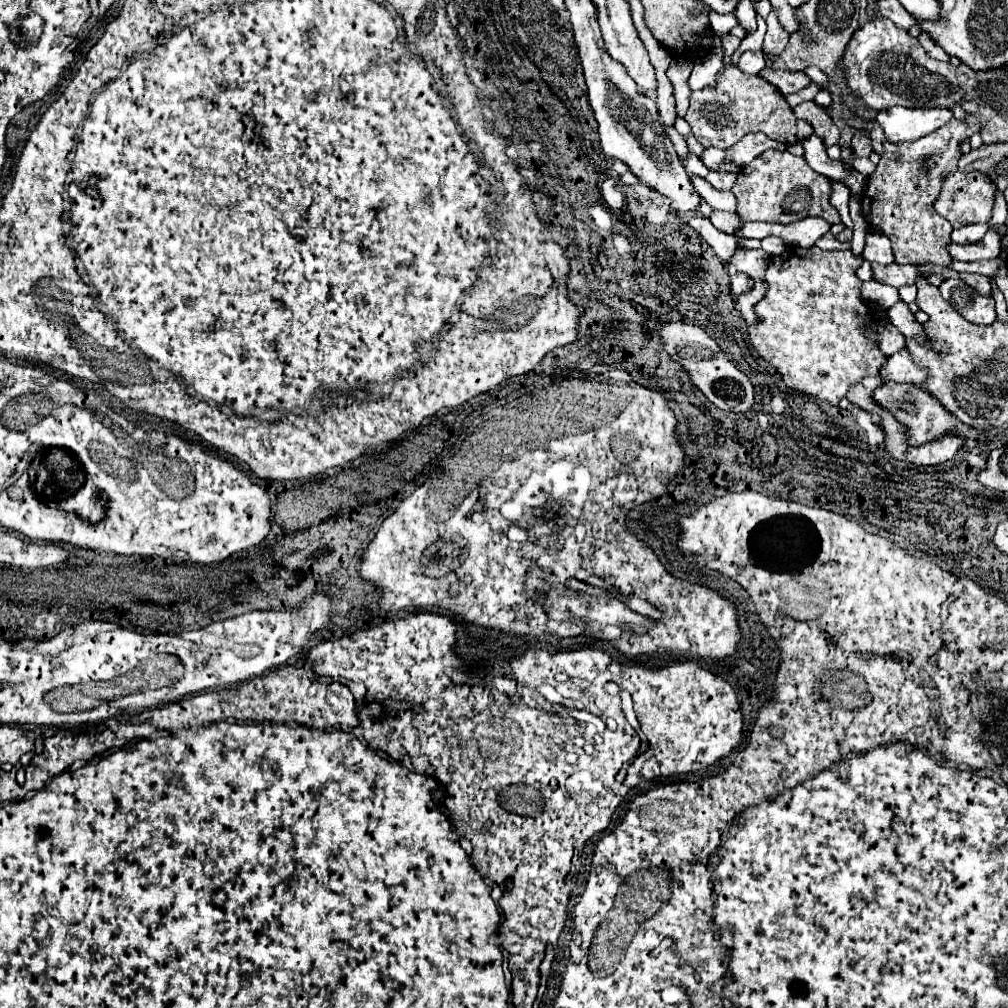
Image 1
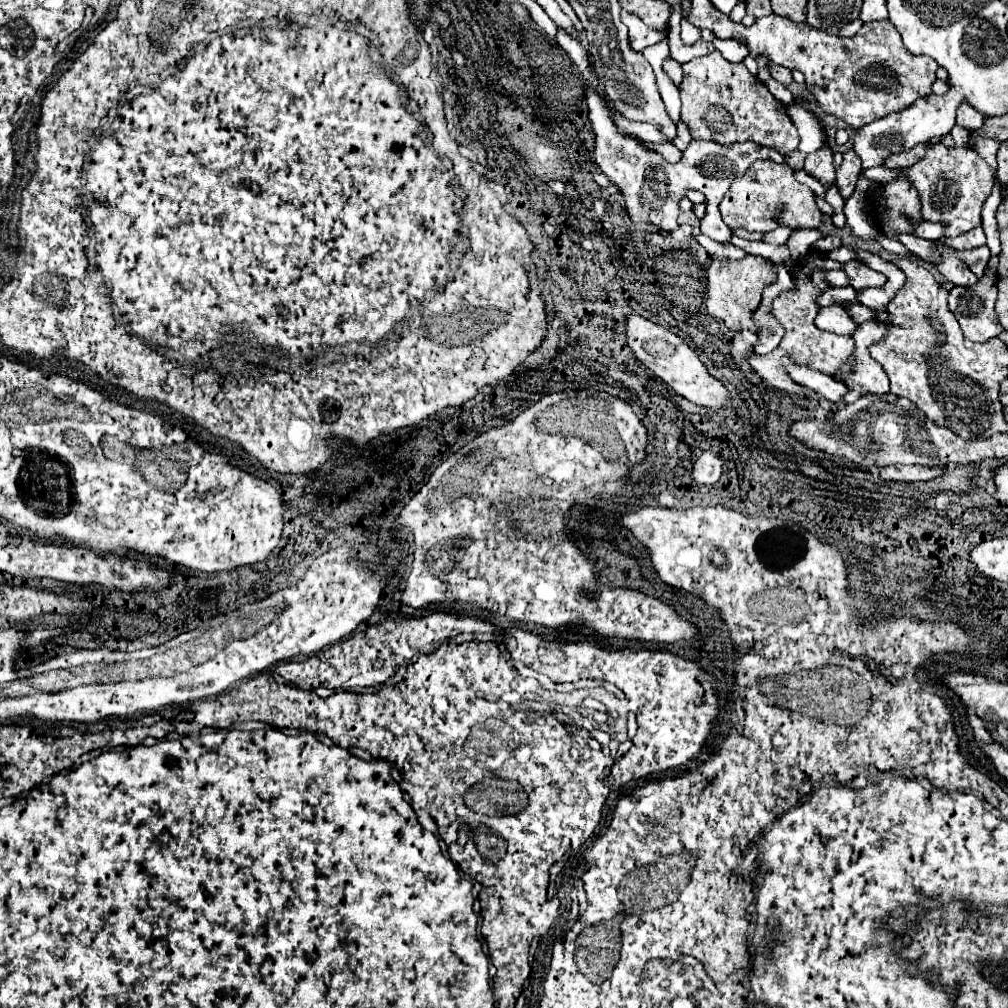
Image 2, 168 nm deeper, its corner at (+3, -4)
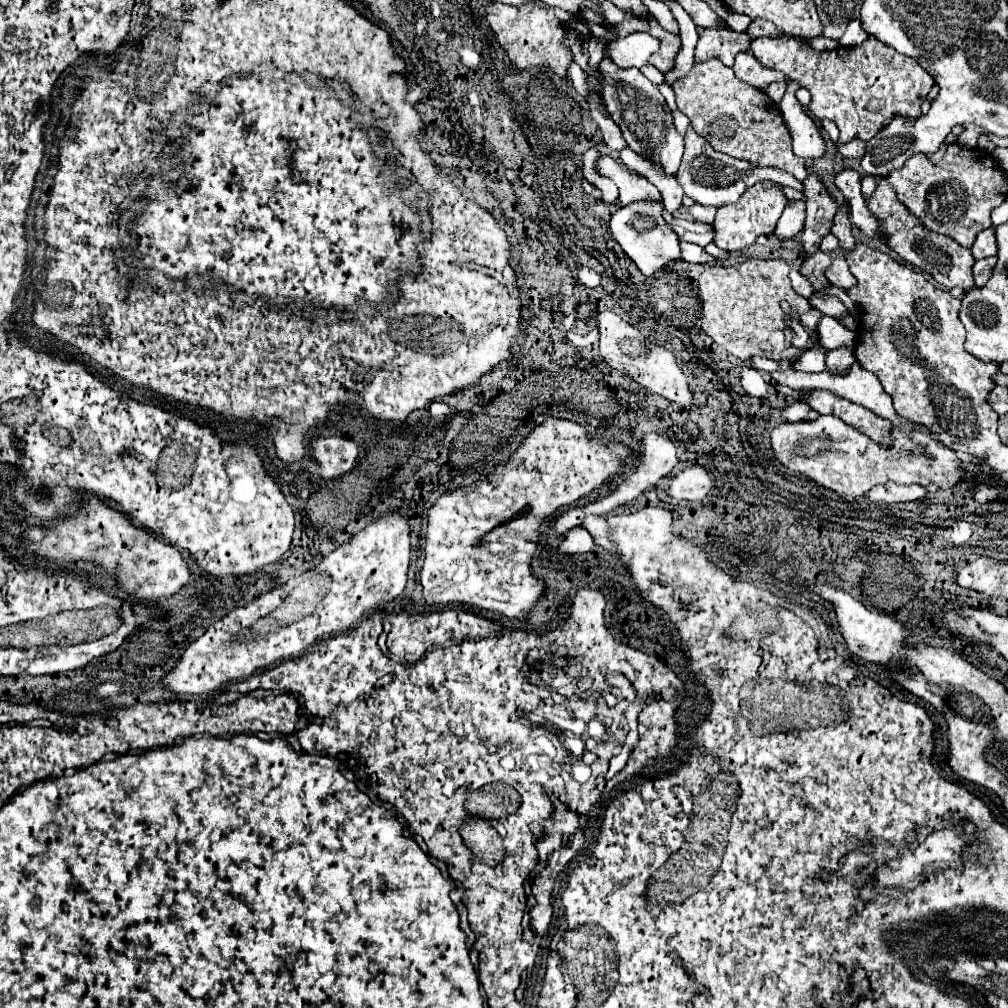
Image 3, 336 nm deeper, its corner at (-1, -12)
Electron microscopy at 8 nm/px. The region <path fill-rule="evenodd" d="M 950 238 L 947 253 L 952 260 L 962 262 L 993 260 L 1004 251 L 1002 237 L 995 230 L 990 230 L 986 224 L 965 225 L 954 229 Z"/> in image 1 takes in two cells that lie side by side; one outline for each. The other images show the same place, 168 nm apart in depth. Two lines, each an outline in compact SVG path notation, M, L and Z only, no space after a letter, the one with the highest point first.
M986 224L965 225L952 231L951 242L960 245L977 243L980 239L983 239L988 230L990 230L990 227Z
M988 230L983 239L977 243L960 245L951 242L947 244L947 253L951 259L962 262L993 260L1002 251L1004 251L1002 237L995 230Z

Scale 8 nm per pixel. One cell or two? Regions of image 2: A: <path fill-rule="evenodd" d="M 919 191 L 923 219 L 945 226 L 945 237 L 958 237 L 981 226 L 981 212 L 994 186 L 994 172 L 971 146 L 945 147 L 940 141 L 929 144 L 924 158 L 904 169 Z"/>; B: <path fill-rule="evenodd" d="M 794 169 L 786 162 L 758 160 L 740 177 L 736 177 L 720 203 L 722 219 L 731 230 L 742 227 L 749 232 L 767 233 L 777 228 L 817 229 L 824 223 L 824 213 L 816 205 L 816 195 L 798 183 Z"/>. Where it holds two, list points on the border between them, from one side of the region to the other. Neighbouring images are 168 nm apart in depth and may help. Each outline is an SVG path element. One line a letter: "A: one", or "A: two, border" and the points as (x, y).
A: one
B: one

